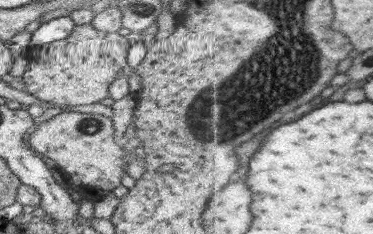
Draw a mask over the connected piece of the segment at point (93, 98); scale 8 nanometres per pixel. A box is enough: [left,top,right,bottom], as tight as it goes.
[24,24,131,105]

